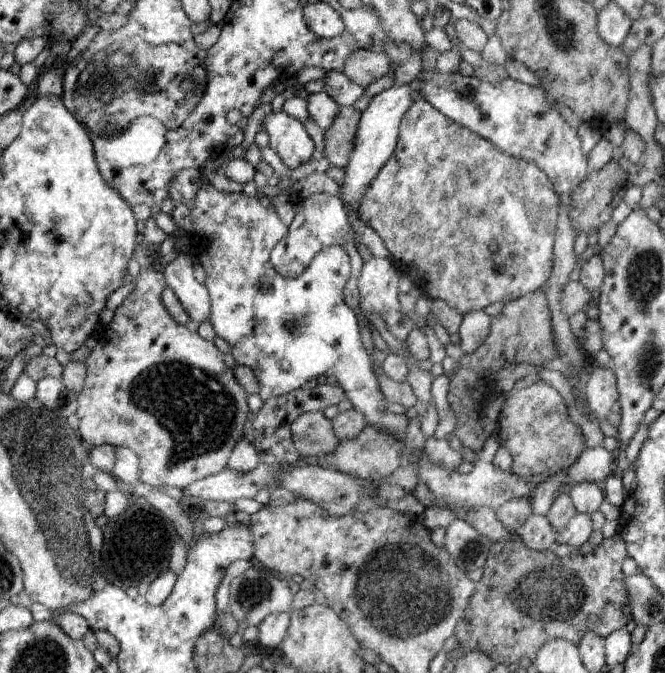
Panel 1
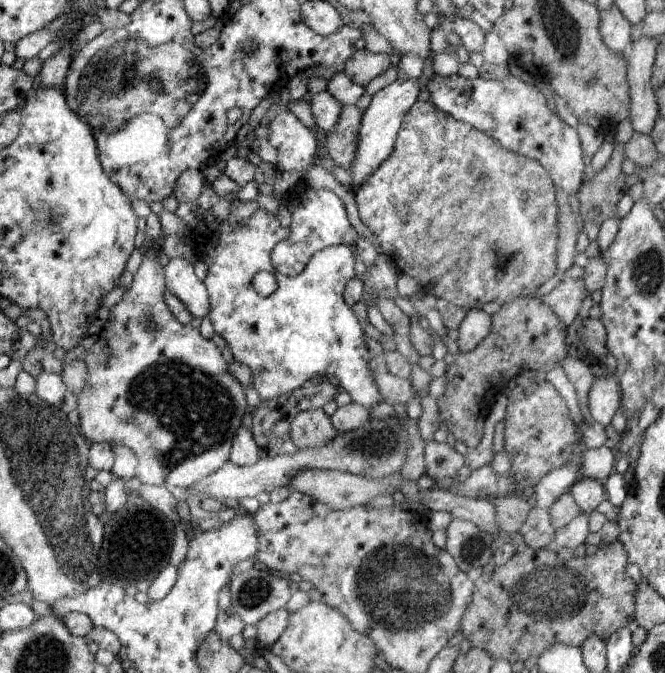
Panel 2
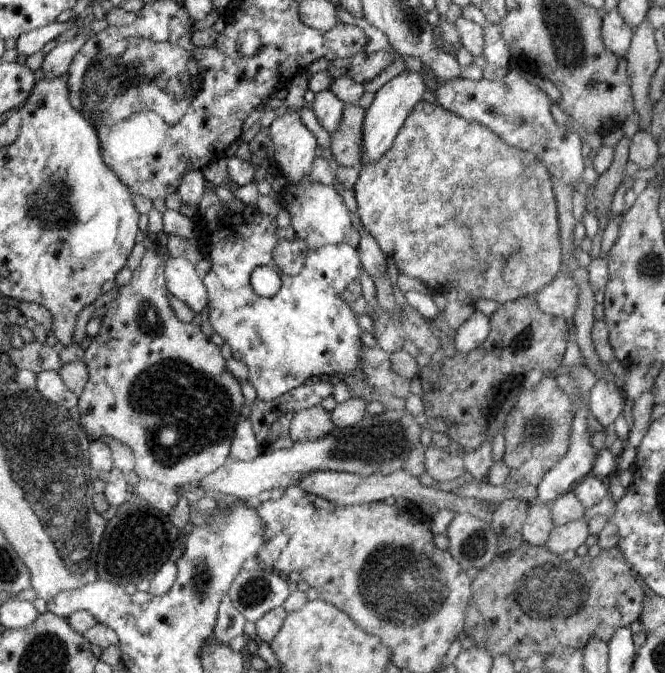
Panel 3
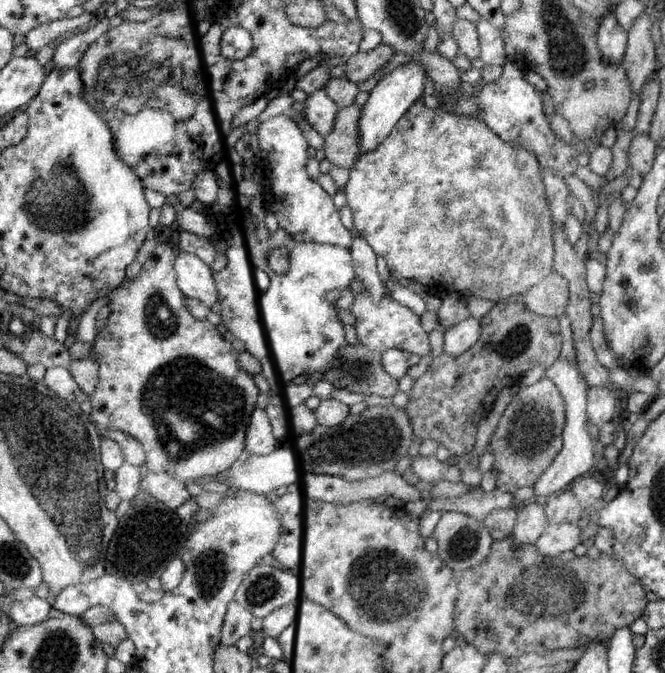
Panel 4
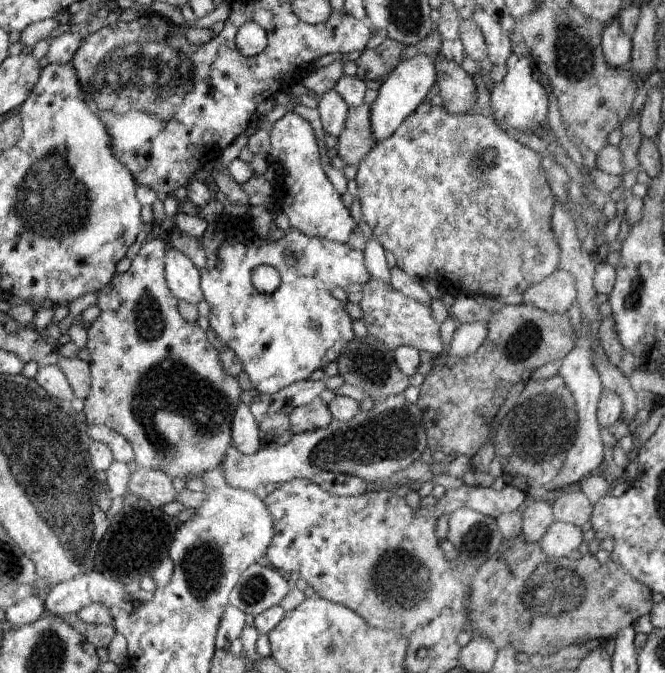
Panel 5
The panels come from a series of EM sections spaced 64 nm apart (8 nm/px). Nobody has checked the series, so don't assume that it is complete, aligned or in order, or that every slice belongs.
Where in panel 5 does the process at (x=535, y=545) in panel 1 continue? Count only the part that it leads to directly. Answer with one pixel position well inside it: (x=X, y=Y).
(x=537, y=518)

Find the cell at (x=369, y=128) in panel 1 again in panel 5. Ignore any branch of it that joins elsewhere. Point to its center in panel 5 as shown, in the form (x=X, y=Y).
(x=405, y=89)

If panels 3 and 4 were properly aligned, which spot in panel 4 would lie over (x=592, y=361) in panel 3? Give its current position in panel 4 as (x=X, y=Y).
(x=585, y=362)

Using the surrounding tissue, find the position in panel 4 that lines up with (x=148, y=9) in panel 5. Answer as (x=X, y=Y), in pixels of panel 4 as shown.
(x=161, y=7)

